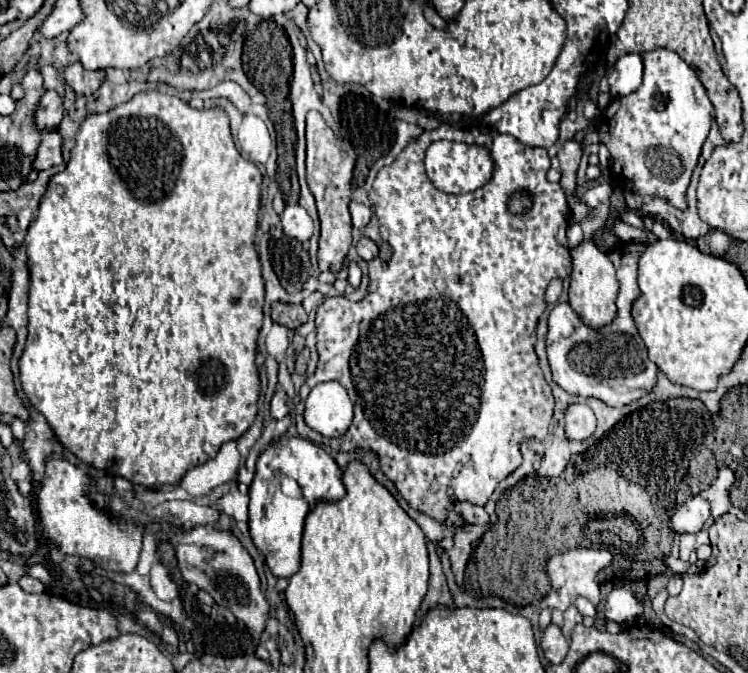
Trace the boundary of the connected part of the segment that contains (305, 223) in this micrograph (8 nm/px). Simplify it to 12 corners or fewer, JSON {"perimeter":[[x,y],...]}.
{"perimeter":[[298,203],[286,205],[282,227],[300,243],[312,235],[312,219]]}

